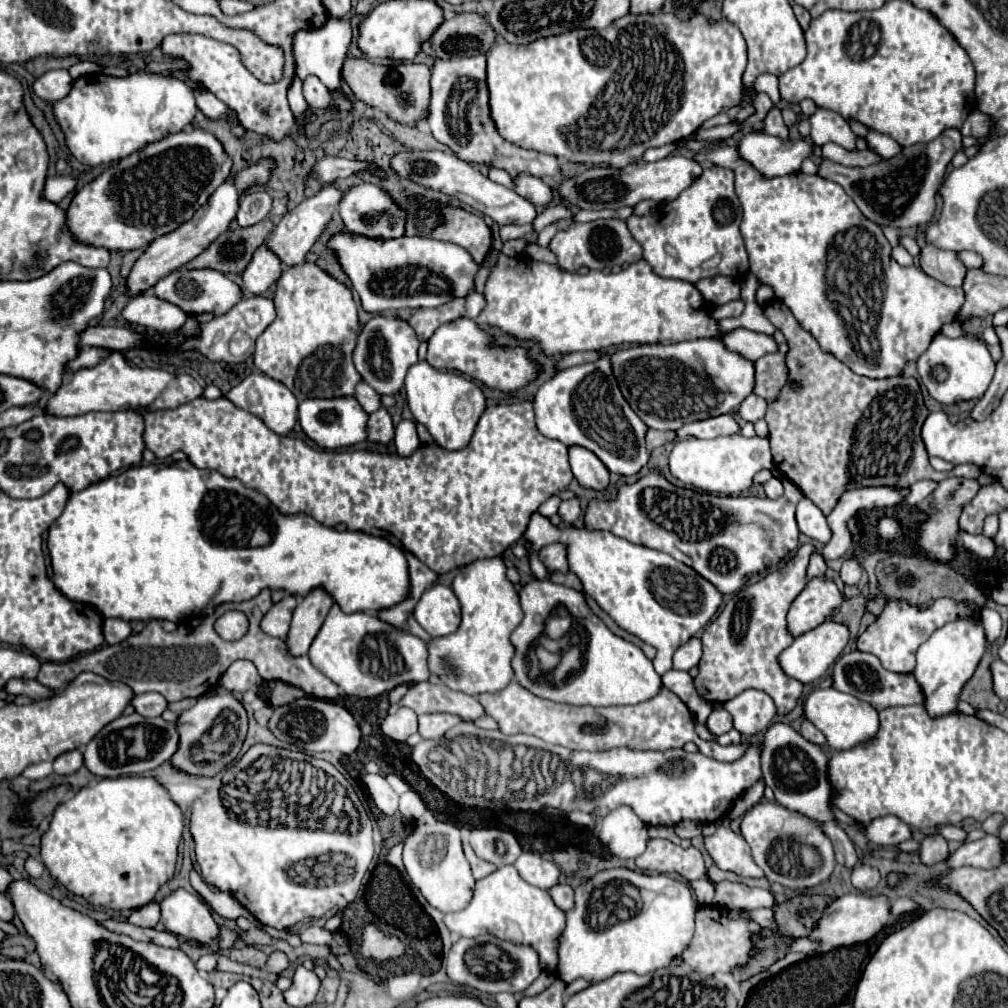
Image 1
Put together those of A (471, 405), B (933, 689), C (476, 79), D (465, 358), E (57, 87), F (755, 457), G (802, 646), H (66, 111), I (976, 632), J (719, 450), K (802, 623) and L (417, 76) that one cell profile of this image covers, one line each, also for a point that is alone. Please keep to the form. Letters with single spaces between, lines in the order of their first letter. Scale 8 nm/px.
A
B I
C
D
E
F J
G
H
K
L

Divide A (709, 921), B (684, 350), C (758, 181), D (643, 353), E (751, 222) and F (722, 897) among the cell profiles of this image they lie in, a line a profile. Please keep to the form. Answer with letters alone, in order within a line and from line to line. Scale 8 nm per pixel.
A
B D
C E
F

